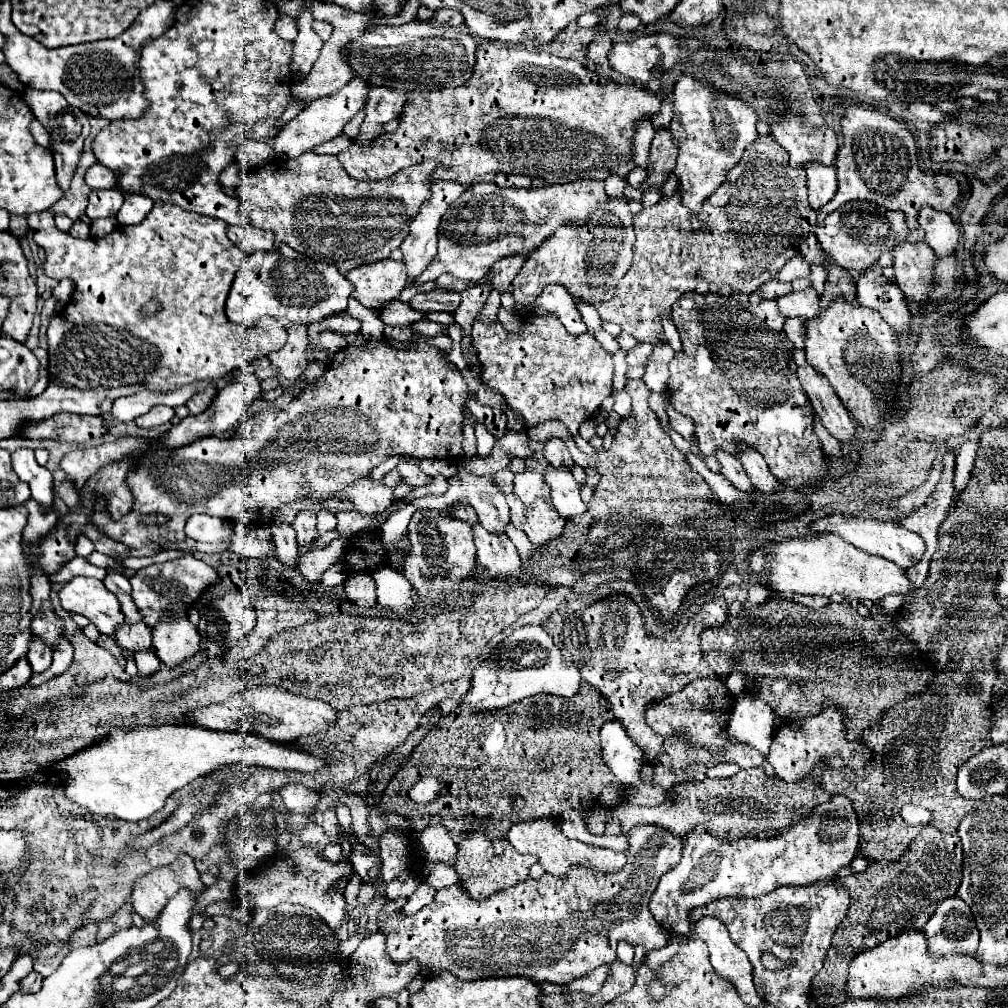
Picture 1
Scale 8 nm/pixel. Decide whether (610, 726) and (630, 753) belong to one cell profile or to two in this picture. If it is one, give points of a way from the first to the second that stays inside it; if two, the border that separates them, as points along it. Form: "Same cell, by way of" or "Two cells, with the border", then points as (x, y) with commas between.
Same cell, by way of (617, 740)

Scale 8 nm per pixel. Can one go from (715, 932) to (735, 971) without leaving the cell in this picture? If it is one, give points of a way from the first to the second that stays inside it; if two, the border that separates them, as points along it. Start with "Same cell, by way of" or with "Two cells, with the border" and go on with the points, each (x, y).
Same cell, by way of (728, 959), (731, 968)

